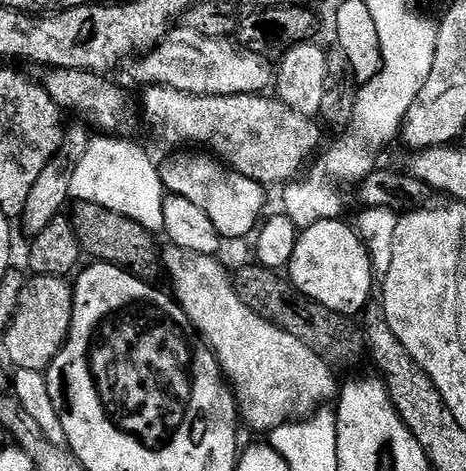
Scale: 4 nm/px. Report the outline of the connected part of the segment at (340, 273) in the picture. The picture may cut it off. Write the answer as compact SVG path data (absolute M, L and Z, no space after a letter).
M324 219L299 232L288 266L288 280L308 299L354 319L371 304L370 296L373 293L375 296L376 274L370 252L355 226L344 222L342 219Z

